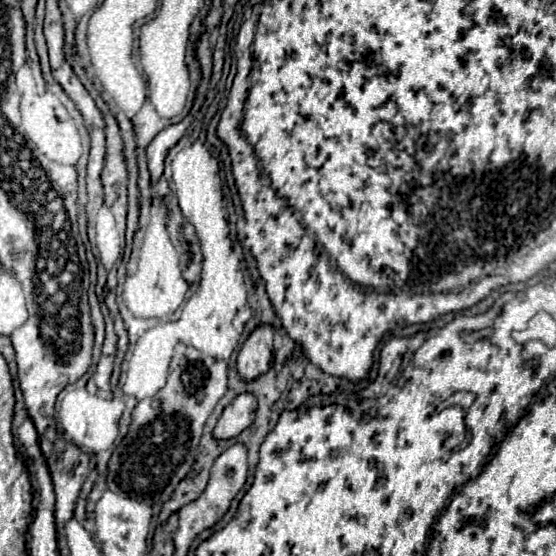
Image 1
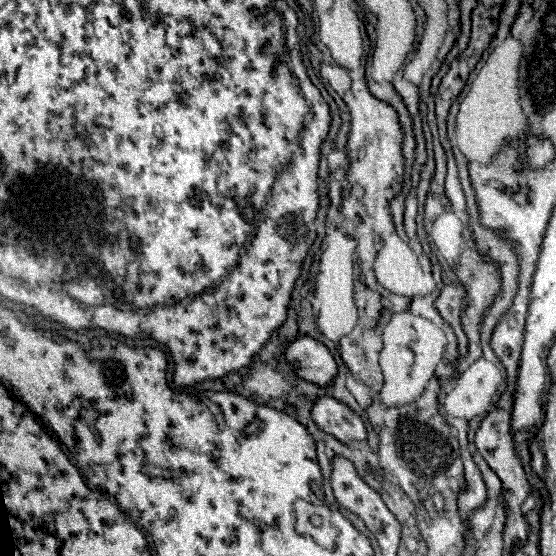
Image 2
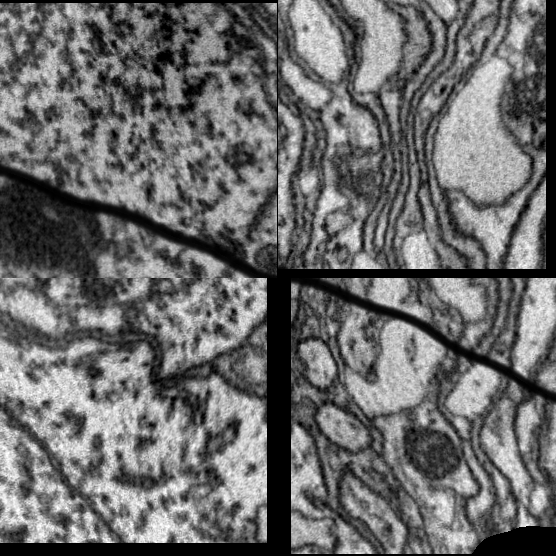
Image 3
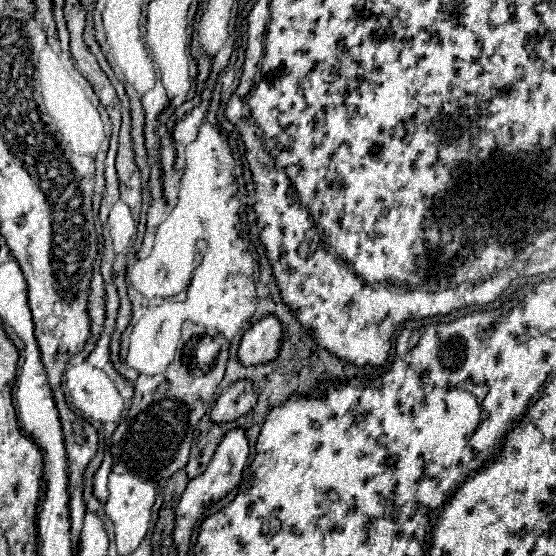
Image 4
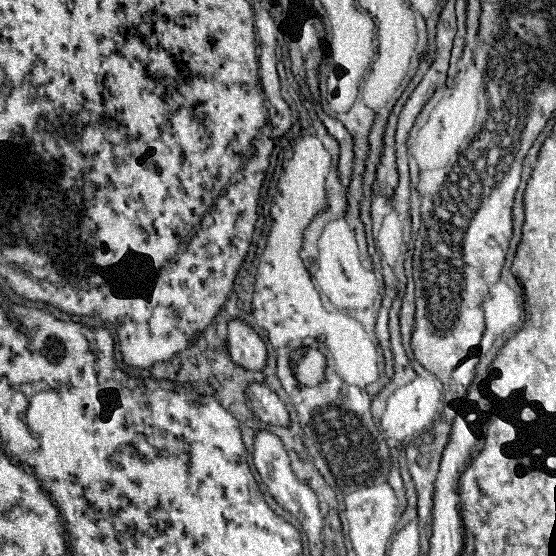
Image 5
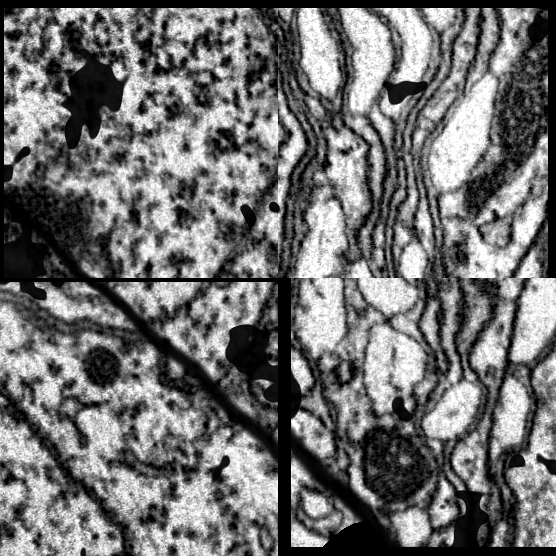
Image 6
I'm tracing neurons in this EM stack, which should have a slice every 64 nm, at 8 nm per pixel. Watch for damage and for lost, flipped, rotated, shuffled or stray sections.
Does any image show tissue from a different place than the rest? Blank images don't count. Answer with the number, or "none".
none

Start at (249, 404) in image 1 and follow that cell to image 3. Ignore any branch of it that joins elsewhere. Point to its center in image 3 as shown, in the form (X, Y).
(343, 430)

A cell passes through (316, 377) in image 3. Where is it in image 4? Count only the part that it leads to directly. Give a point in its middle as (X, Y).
(258, 345)

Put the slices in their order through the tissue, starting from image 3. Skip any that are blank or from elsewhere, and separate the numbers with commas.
3, 2, 6, 4, 5, 1

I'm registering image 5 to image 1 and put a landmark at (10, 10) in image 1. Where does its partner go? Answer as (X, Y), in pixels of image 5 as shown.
(487, 9)

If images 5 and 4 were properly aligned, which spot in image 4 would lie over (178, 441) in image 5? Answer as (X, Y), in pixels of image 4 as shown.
(325, 435)

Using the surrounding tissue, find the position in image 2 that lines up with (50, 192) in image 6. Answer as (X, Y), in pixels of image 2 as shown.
(68, 173)

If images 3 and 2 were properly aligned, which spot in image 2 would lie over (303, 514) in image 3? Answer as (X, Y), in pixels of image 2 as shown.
(305, 504)

